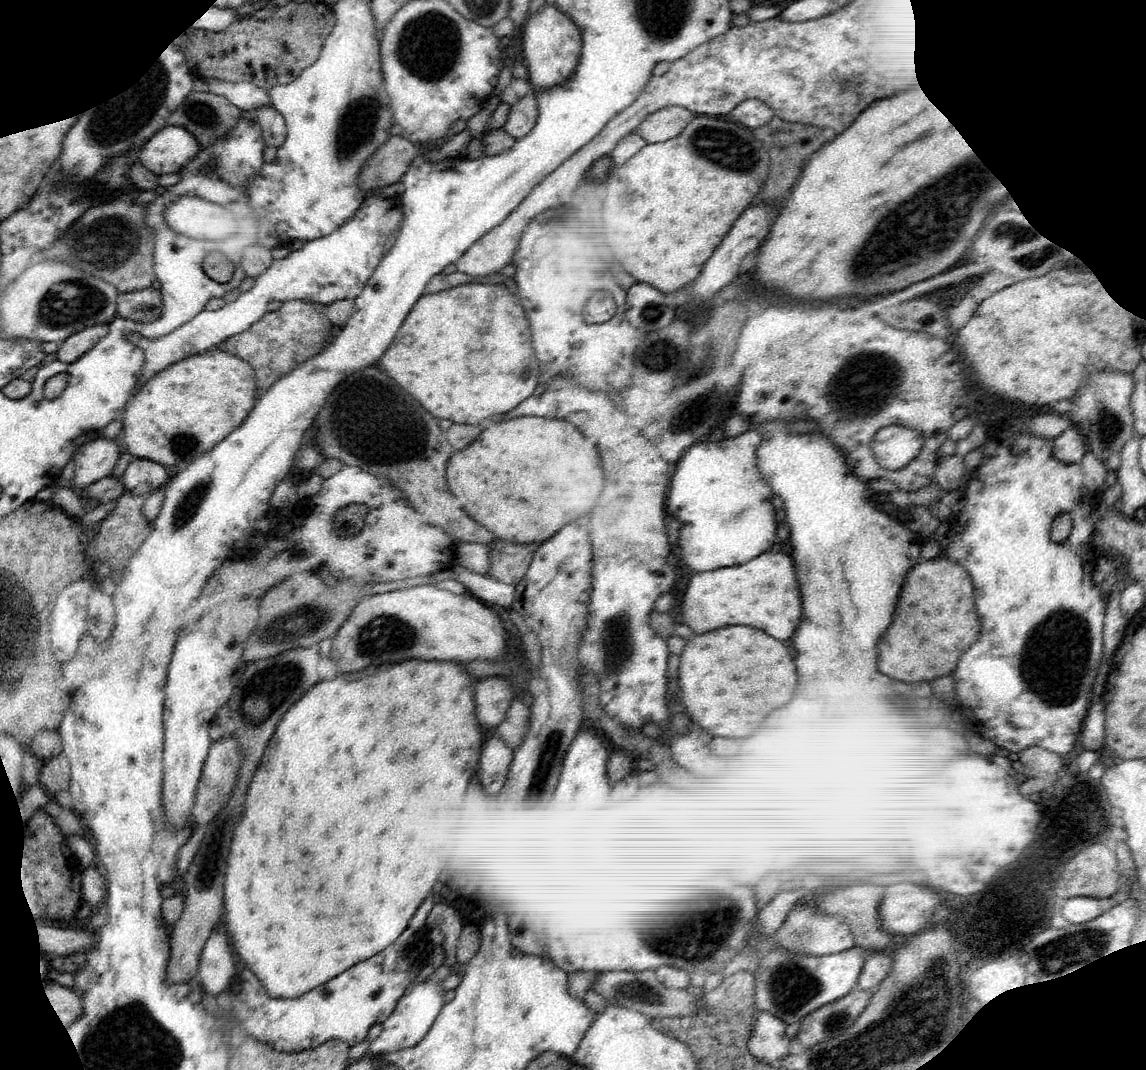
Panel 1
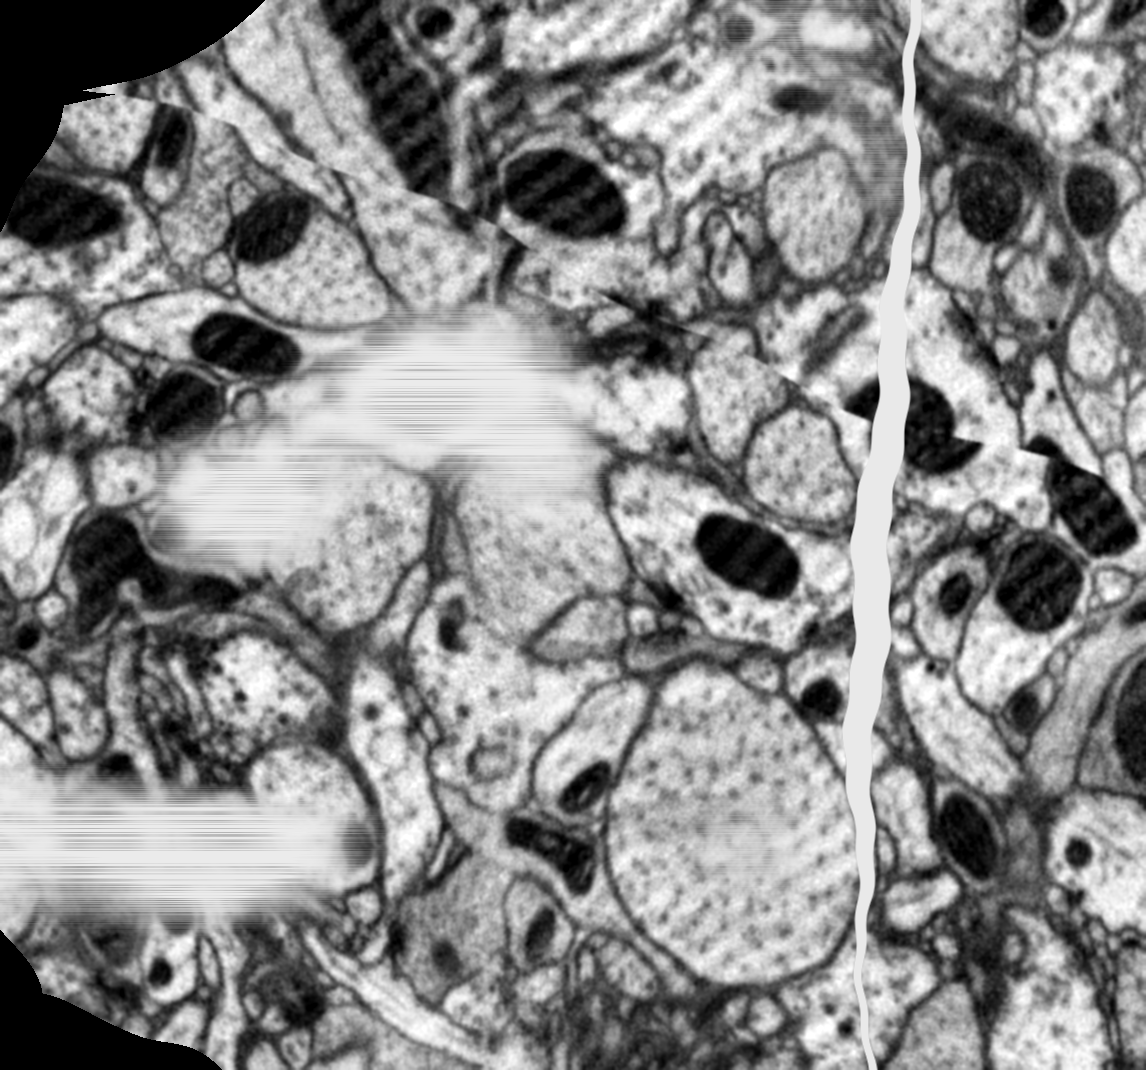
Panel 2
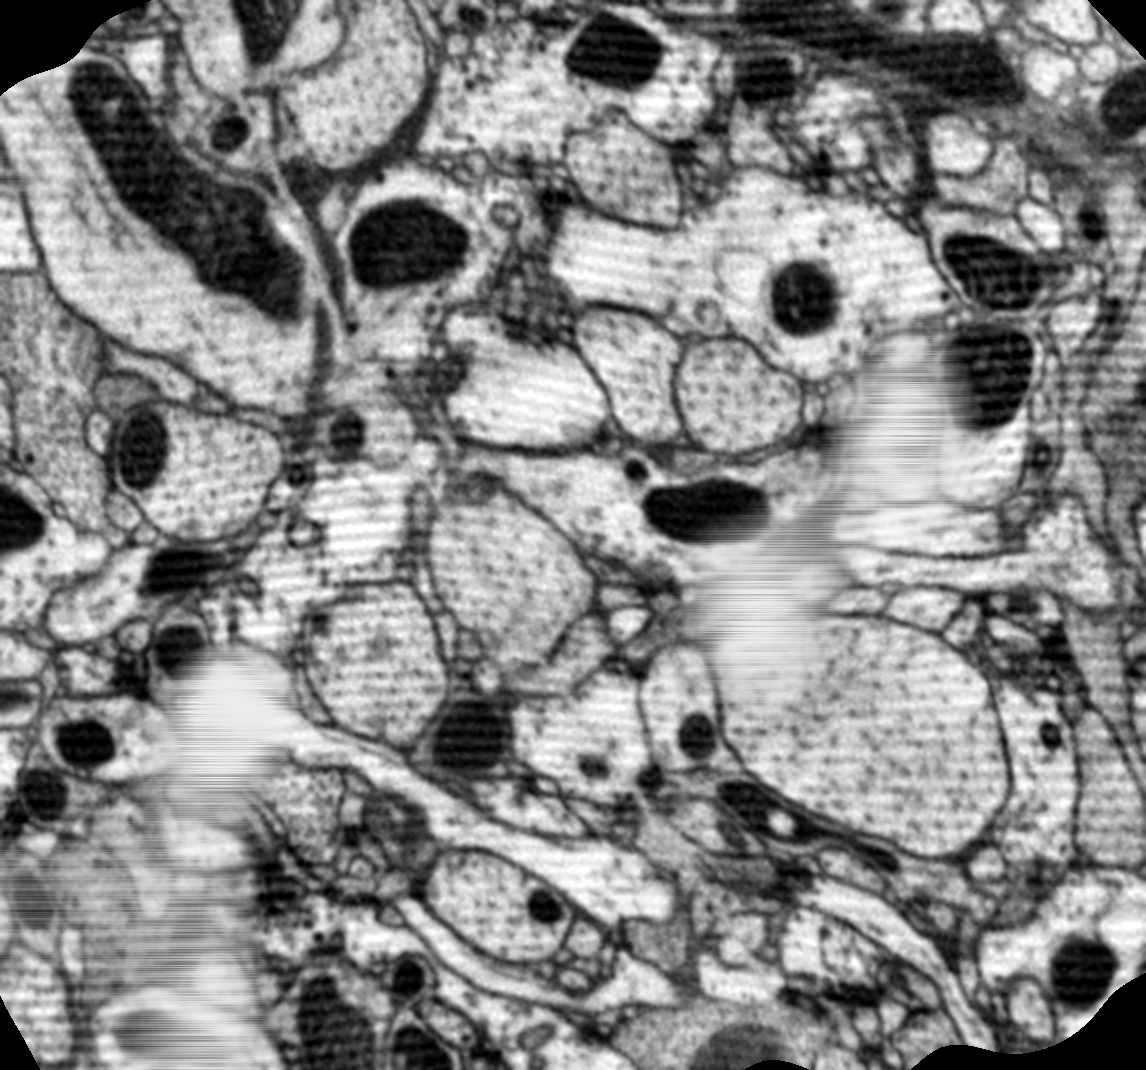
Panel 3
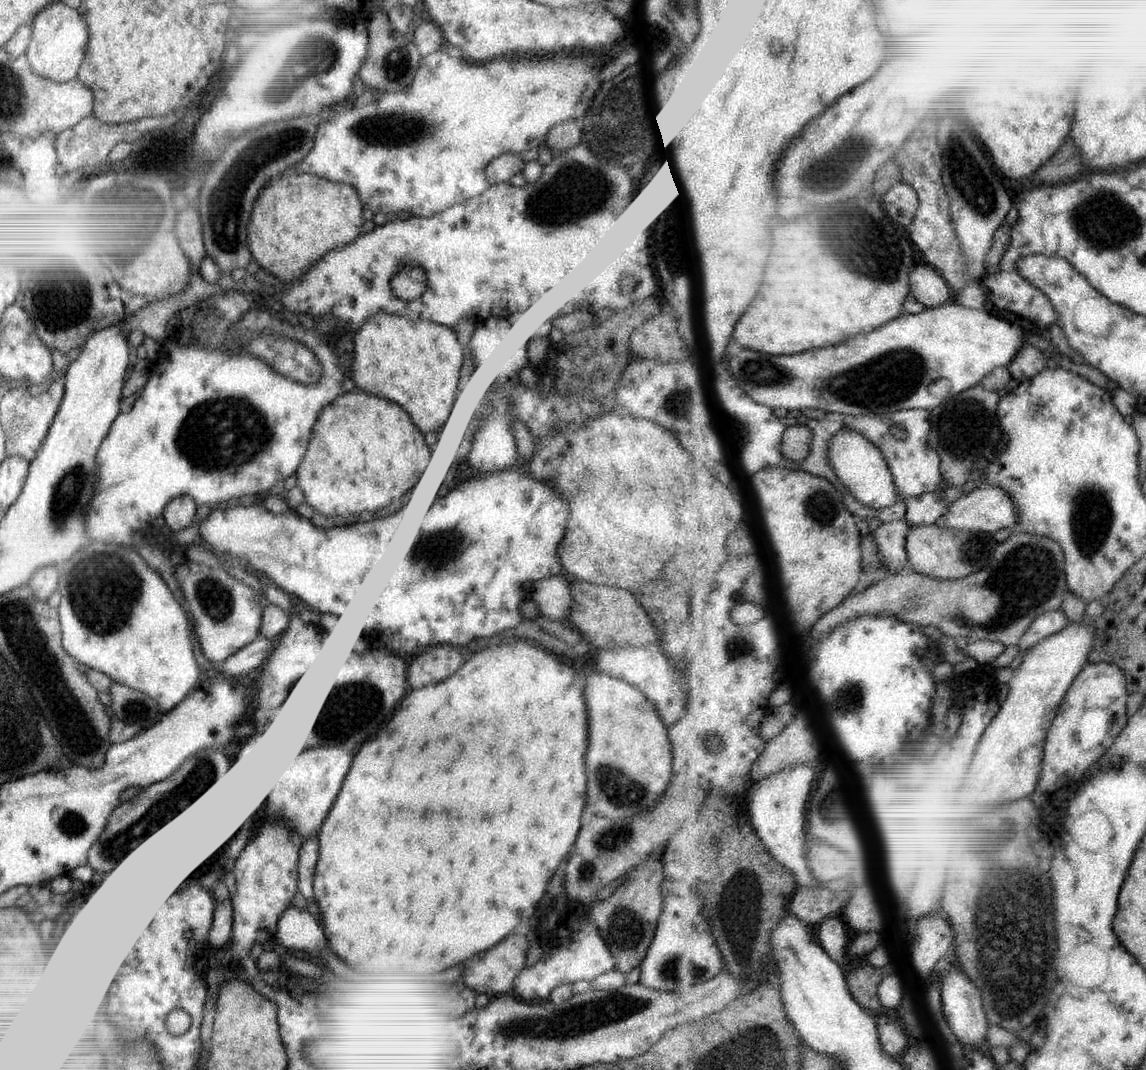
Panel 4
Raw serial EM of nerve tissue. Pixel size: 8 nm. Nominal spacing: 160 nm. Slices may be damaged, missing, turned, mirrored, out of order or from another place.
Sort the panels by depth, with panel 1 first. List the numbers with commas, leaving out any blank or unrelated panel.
1, 3, 2, 4

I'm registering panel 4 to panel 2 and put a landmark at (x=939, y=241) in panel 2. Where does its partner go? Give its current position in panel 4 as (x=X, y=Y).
(x=189, y=269)

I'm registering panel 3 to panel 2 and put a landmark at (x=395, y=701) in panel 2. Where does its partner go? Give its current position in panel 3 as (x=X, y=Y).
(x=495, y=763)

